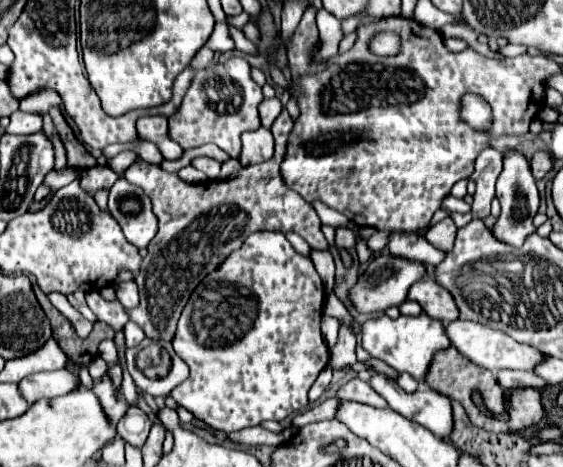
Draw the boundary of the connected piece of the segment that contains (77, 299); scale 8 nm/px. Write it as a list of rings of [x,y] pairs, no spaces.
[[[76,291],[75,293],[68,295],[68,301],[70,301],[70,305],[76,309],[76,311],[80,311],[88,321],[96,321],[96,315],[90,311],[90,307],[86,305],[85,292]]]

